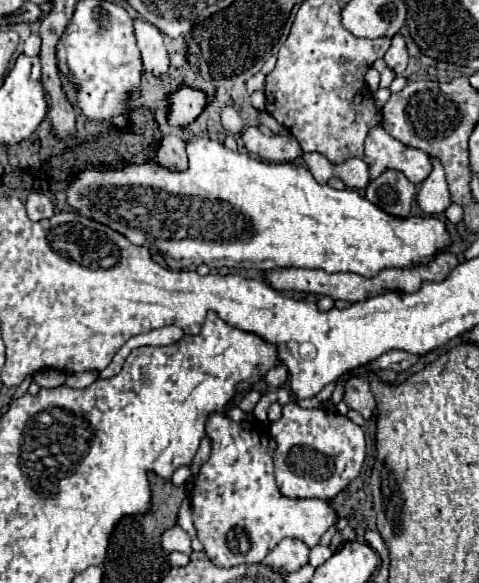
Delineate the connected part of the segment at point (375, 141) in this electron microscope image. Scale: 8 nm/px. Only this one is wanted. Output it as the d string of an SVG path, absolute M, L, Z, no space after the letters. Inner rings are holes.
M376 124L368 132L364 162L370 168L372 180L378 178L384 170L398 170L412 184L420 184L432 172L432 162L430 162L428 154L392 138L382 128L382 124Z

